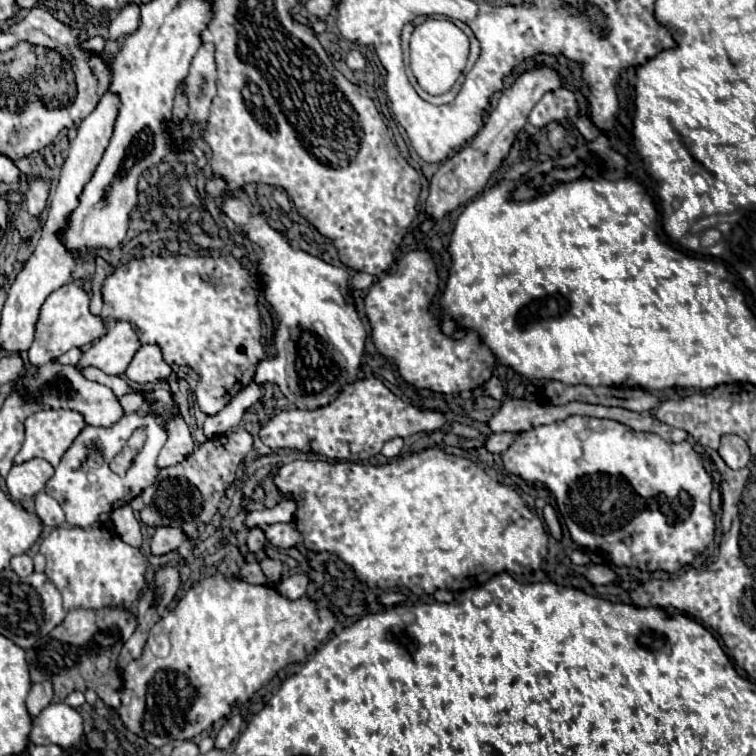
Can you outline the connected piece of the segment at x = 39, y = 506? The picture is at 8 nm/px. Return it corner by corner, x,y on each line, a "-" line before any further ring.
44,491
36,495
36,507
34,507
34,511
42,519
42,523
48,525
48,527
60,527
66,521
64,519
64,511
58,505
58,501
52,499
50,495
46,495

